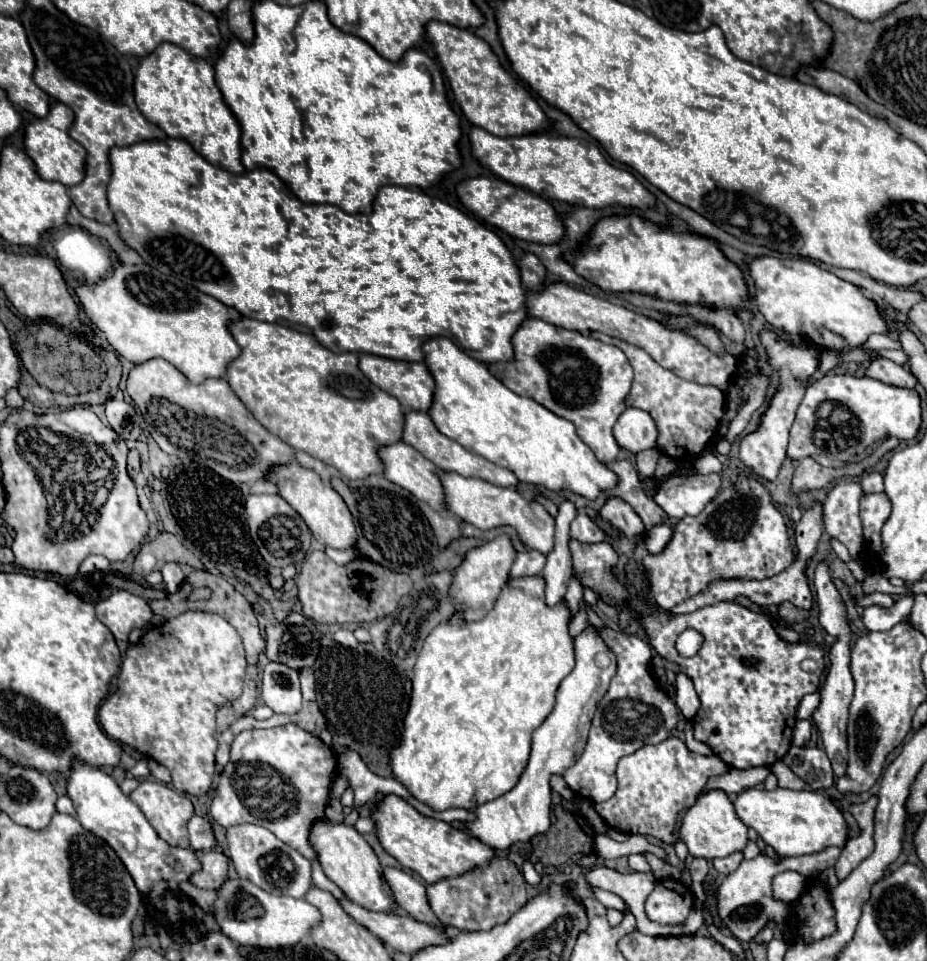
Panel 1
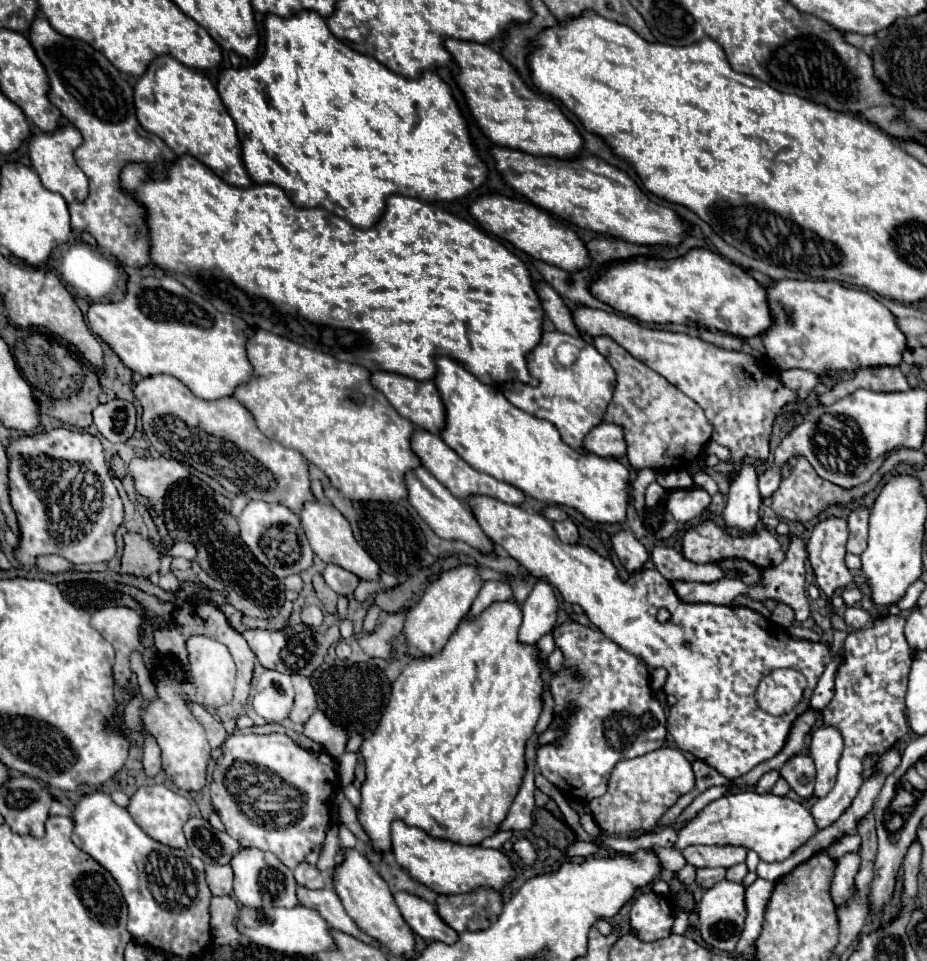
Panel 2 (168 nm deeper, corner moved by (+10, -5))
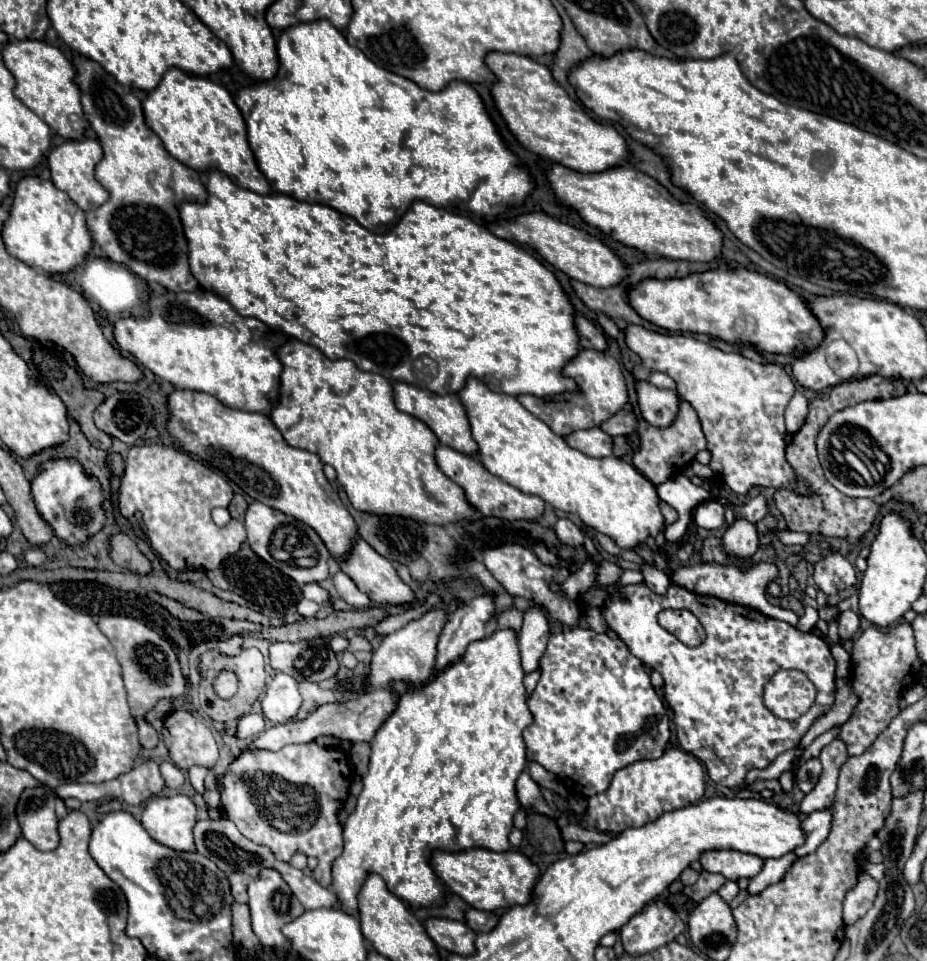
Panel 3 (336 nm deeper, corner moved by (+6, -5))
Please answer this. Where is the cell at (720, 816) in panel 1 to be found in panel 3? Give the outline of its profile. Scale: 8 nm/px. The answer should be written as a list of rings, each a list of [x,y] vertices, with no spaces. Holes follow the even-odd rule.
[[[709,850],[699,862],[707,872],[723,874],[727,880],[735,882],[741,878],[753,878],[763,868],[763,860],[759,856],[737,850]]]

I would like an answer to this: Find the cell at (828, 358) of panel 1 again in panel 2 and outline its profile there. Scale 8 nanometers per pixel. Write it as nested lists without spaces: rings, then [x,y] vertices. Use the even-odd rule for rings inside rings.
[[[579,306],[579,308],[575,308],[571,312],[571,318],[573,318],[573,322],[575,322],[575,326],[579,328],[581,334],[589,334],[593,338],[595,336],[613,338],[633,358],[641,360],[651,370],[661,374],[667,382],[677,386],[683,394],[693,398],[705,410],[705,416],[713,424],[713,440],[731,450],[731,462],[741,462],[741,460],[765,462],[767,460],[767,456],[769,456],[769,436],[771,436],[775,416],[777,416],[777,412],[781,410],[783,404],[787,404],[789,400],[793,400],[797,396],[797,392],[791,390],[791,388],[781,386],[779,382],[775,382],[775,378],[771,374],[767,374],[763,368],[759,368],[759,364],[757,364],[757,360],[753,356],[743,354],[743,352],[717,348],[717,346],[713,346],[709,342],[703,342],[699,338],[691,338],[687,334],[653,330],[653,328],[641,326],[637,320],[633,320],[629,316],[621,316],[619,312],[605,312],[605,310],[597,310],[597,308]]]

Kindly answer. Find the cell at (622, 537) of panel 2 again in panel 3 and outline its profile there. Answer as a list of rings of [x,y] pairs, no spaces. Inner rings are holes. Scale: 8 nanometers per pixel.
[[[643,566],[641,572],[643,572],[643,576],[645,576],[645,584],[647,584],[655,594],[665,594],[665,592],[667,592],[671,580],[669,580],[669,576],[667,576],[665,572],[659,572],[659,570],[653,568],[653,566]]]

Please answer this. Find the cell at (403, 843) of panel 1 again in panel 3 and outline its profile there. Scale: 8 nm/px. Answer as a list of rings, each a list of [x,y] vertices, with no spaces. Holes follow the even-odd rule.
[[[473,848],[469,852],[435,852],[431,858],[431,866],[435,874],[445,882],[445,886],[461,896],[467,904],[477,910],[499,910],[509,906],[529,904],[533,898],[533,888],[539,878],[539,868],[521,852],[491,852],[485,848]]]

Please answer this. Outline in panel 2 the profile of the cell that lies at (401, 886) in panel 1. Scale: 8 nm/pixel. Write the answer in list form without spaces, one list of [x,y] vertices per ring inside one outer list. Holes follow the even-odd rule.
[[[397,892],[395,904],[399,906],[409,928],[415,934],[419,934],[421,938],[439,940],[445,944],[453,944],[457,940],[459,934],[439,918],[435,906],[429,904],[427,900],[419,898],[415,894],[409,894],[409,892]]]

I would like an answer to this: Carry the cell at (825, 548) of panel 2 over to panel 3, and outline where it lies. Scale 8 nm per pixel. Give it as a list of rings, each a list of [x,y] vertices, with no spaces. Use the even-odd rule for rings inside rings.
[[[833,552],[815,564],[813,580],[827,596],[847,590],[857,582],[853,566],[839,552]]]

